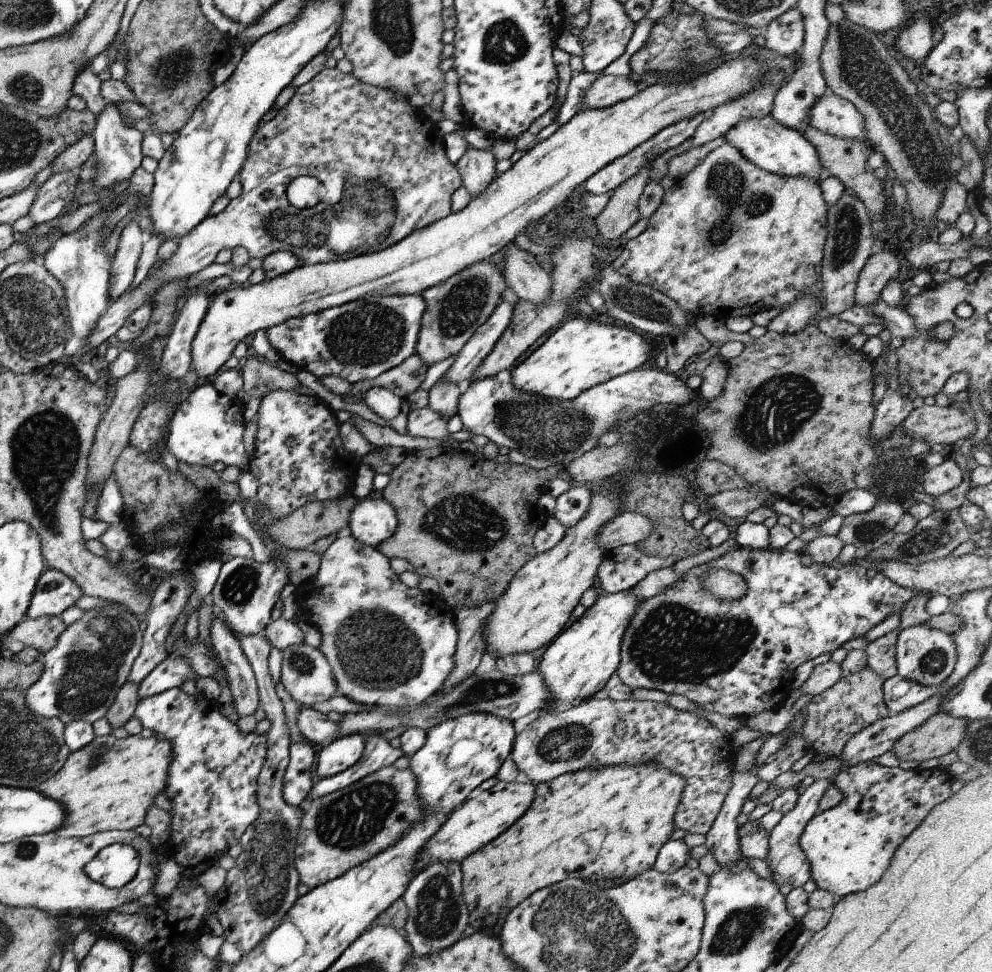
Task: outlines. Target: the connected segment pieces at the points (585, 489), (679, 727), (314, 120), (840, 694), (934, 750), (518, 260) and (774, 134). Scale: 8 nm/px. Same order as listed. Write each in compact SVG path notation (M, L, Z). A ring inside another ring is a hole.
M573 485L555 500L555 512L551 515L563 528L574 526L589 510L590 490L588 486Z
M590 697L562 709L543 711L536 720L529 722L517 736L514 736L508 758L515 764L523 779L533 784L549 782L557 776L587 768L603 768L603 766L623 768L623 766L637 766L643 762L655 762L657 768L659 766L667 768L669 772L679 774L685 780L683 794L673 816L674 829L705 836L723 805L727 790L731 788L731 765L736 758L736 753L733 751L725 733L718 732L705 716L675 710L661 702L615 701L609 698L597 700Z
M323 68L306 84L297 87L289 102L287 102L283 108L279 109L277 114L275 114L269 122L264 122L257 128L256 132L251 136L249 144L247 144L246 158L238 174L239 182L241 183L241 194L239 194L237 198L230 200L229 204L227 204L227 208L221 213L215 214L213 217L209 215L203 222L199 222L191 232L187 232L181 240L176 241L177 248L168 260L156 262L154 269L149 271L148 275L145 276L134 289L130 290L127 288L119 298L115 298L115 302L110 303L106 312L103 312L103 316L97 318L95 328L93 328L91 334L87 336L87 342L79 348L79 352L75 352L75 354L69 358L69 360L71 360L71 365L77 360L77 356L79 357L83 354L84 357L90 356L99 344L102 344L104 340L106 341L109 337L115 335L115 332L117 332L117 330L121 328L123 322L127 320L129 314L135 312L137 308L150 303L151 296L157 294L159 288L163 288L165 284L169 284L169 282L175 280L175 278L187 278L191 274L197 273L211 265L219 250L233 250L233 248L242 247L244 250L248 251L250 258L257 258L257 260L262 260L265 256L279 252L279 250L287 251L295 256L295 258L299 258L302 265L328 262L331 259L346 260L347 258L380 252L385 248L397 244L397 242L406 238L411 232L429 226L429 224L433 224L433 222L437 222L437 220L448 216L450 214L451 196L455 193L455 190L462 187L456 167L447 160L447 156L445 155L443 134L431 119L424 116L420 109L415 108L409 103L409 96L403 98L403 96L397 96L397 94L391 92L391 90L383 90L383 88L379 88L379 86L370 86L369 84L365 84L365 82L361 82L361 80L357 80L357 78L350 73L342 74L335 68ZM300 175L309 175L319 181L319 189L315 192L318 198L317 204L311 206L311 208L295 208L295 206L292 206L287 201L287 186L289 186L291 180L294 180Z
M867 665L855 674L842 677L824 692L811 696L811 699L800 710L803 714L801 736L803 736L805 744L809 744L817 755L839 756L839 752L843 750L845 742L851 736L855 736L863 728L871 726L877 720L889 715L882 698L884 680L885 677L875 674Z
M945 712L937 713L915 730L903 734L893 742L890 750L899 762L911 760L916 763L939 758L955 750L963 740L967 720L953 718Z
M512 243L505 244L502 250L501 274L505 287L511 288L518 300L547 304L547 298L551 296L551 280L547 272L539 267L536 258Z
M770 115L741 120L735 126L731 126L724 136L726 143L731 144L735 150L739 150L743 158L760 170L777 174L777 176L785 176L785 178L807 176L818 185L826 176L825 170L819 164L815 148L800 133L781 126Z

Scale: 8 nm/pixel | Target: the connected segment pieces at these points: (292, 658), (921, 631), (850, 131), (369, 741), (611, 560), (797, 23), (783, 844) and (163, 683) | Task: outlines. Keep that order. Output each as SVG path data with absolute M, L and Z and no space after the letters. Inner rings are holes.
M304 643L299 646L291 646L283 651L280 681L289 696L305 707L319 704L339 694L331 666L327 663L325 656L318 649Z
M915 624L899 631L895 644L896 674L913 680L921 686L937 686L944 682L953 671L957 654L955 654L955 642L951 635L933 630L925 624Z
M828 91L809 110L809 125L829 136L867 143L863 124L863 116L851 102Z
M369 733L364 739L364 750L361 758L346 770L313 784L300 805L303 810L307 810L309 804L315 802L315 798L323 798L323 796L343 789L349 784L361 780L363 776L377 772L379 768L392 766L391 764L397 758L403 756L400 748L391 748L388 742L381 737L381 733Z
M624 545L605 552L596 576L602 593L614 594L633 588L649 572L672 566L674 562L673 558L654 557L634 545Z
M796 8L787 10L765 28L764 47L779 56L798 58L803 41L803 22Z
M822 778L821 780L813 780L809 787L803 790L803 794L797 798L795 806L789 810L789 813L783 814L781 820L773 826L773 830L768 834L769 850L765 856L765 863L769 866L771 872L770 882L775 885L789 884L792 889L802 887L810 880L810 867L805 858L805 854L800 850L799 838L802 834L807 822L817 813L818 800L827 790L830 780Z
M169 655L137 685L137 697L148 698L171 688L180 688L185 681L196 678L184 660Z

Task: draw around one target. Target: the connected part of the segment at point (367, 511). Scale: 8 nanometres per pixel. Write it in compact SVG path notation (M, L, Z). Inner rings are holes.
M365 497L359 499L359 502L351 508L349 529L347 533L352 535L359 544L365 544L365 546L371 546L371 548L377 549L379 542L387 540L387 538L395 532L395 526L395 512L383 498L380 497L373 500L373 498Z

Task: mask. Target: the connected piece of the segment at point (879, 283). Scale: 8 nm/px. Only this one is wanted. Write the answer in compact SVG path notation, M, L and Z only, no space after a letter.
M886 248L871 254L859 272L853 292L854 305L866 307L879 300L883 286L896 280L898 271L896 258Z

